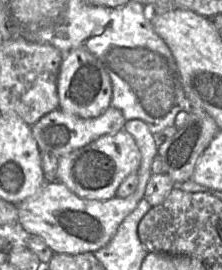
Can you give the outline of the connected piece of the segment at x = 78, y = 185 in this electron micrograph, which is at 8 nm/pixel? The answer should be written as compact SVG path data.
M124 128L58 158L57 181L84 199L108 200L116 196L122 181L140 166L141 154L134 138Z

